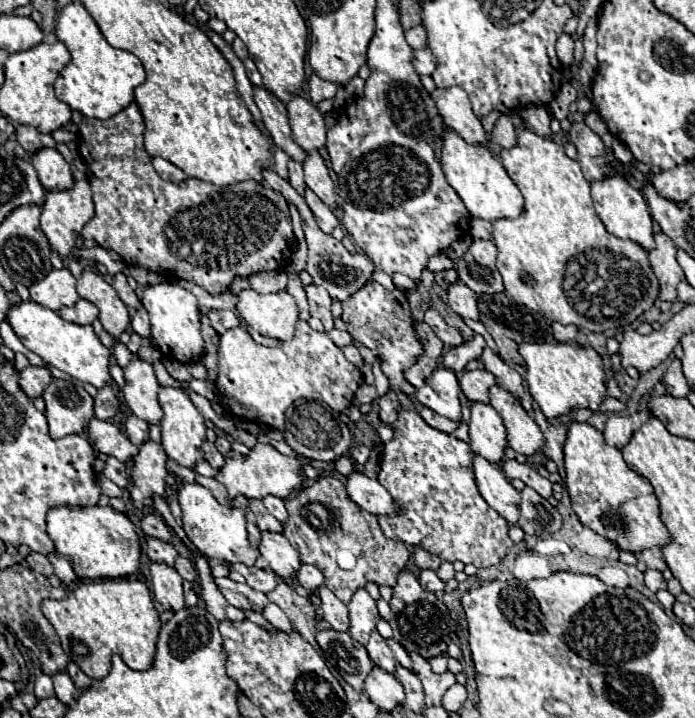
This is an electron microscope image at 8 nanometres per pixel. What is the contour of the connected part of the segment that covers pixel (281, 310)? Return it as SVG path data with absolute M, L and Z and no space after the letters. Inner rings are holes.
M245 289L237 297L237 313L263 337L279 341L293 339L299 309L287 291L261 295L253 289Z

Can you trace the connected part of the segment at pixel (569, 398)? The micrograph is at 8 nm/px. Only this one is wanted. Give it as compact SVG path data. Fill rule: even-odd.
M519 343L519 355L525 359L525 381L537 405L547 419L567 415L573 407L597 411L605 395L603 359L593 347L575 343Z

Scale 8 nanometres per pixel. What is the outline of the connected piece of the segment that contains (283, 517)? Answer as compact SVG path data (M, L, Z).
M267 495L267 497L263 497L261 501L263 501L263 505L269 509L269 513L271 513L273 517L277 517L281 523L285 523L285 521L287 521L287 511L285 511L283 499L273 497L273 495Z

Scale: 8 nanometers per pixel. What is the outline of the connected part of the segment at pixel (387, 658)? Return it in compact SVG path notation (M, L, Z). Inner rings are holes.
M373 631L373 633L371 633L369 643L367 643L367 653L369 653L371 661L373 661L377 667L385 669L387 673L395 673L397 661L395 661L395 657L393 657L391 649L387 647L385 639L379 635L379 631Z

